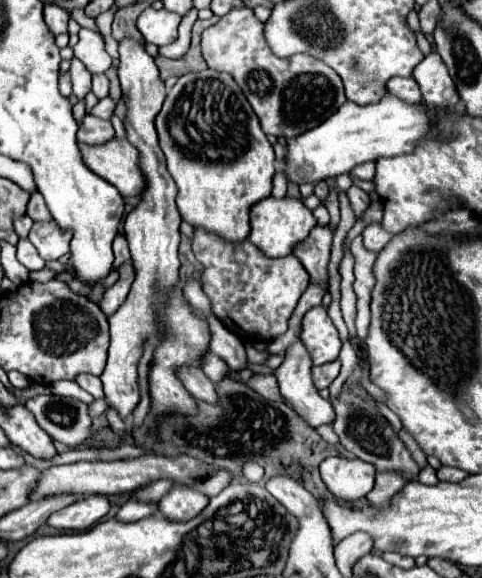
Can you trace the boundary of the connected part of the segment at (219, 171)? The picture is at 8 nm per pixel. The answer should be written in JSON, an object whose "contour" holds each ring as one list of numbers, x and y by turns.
{"contour":[[209,68,183,74,167,92,155,128,169,174,179,188,177,208,181,218,225,242,247,240,251,206,271,194,275,154,231,74]]}

